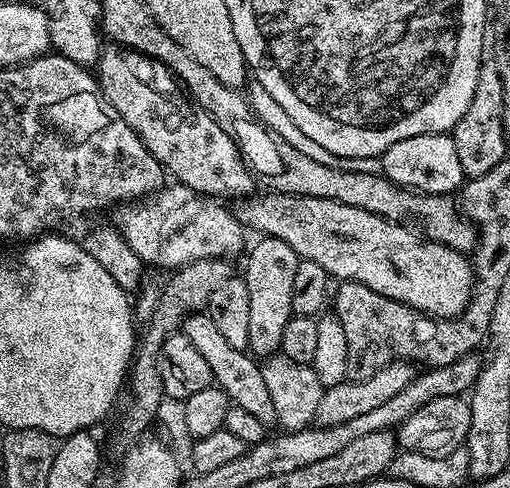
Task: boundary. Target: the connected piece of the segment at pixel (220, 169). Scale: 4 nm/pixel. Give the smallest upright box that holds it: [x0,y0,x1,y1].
[96,44,255,200]

